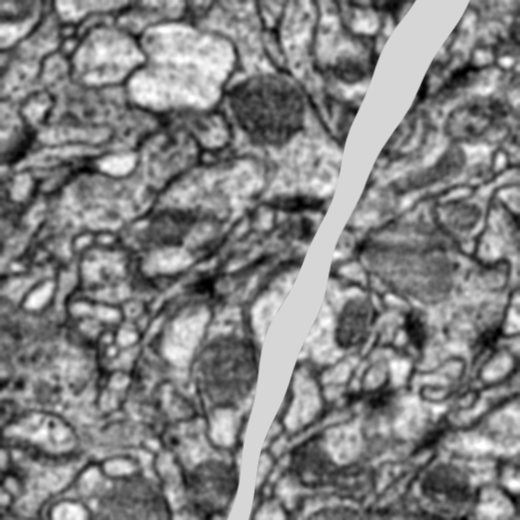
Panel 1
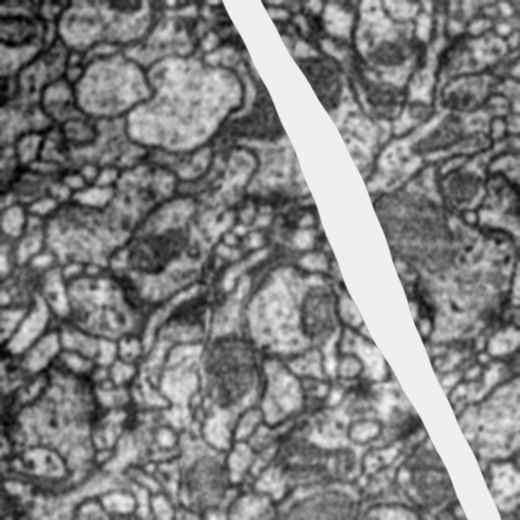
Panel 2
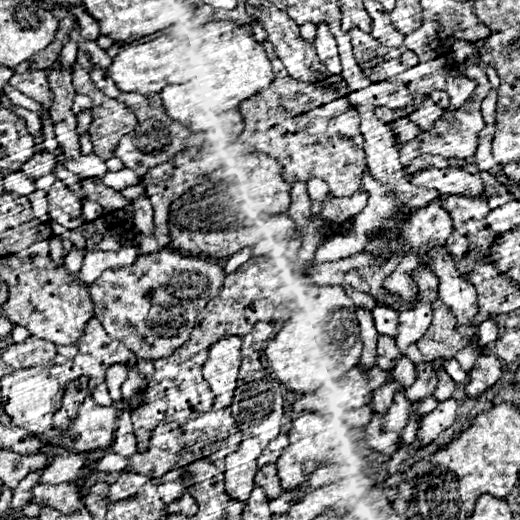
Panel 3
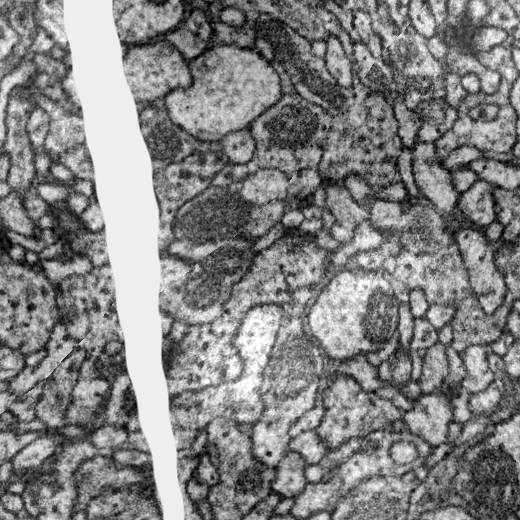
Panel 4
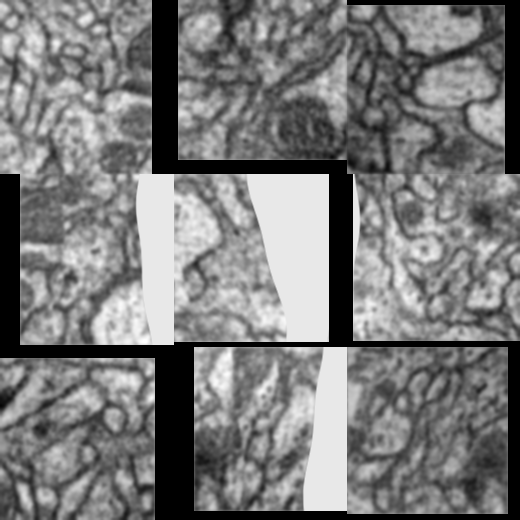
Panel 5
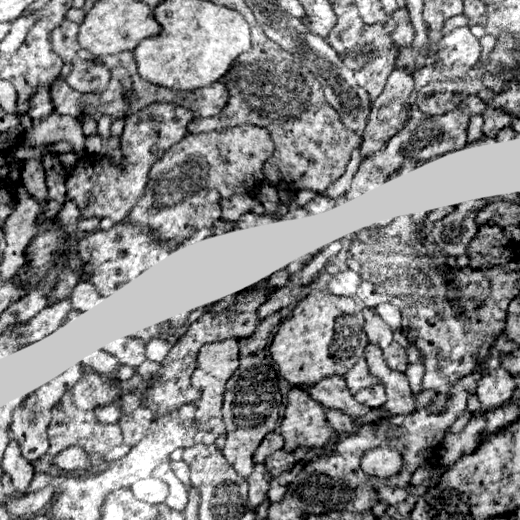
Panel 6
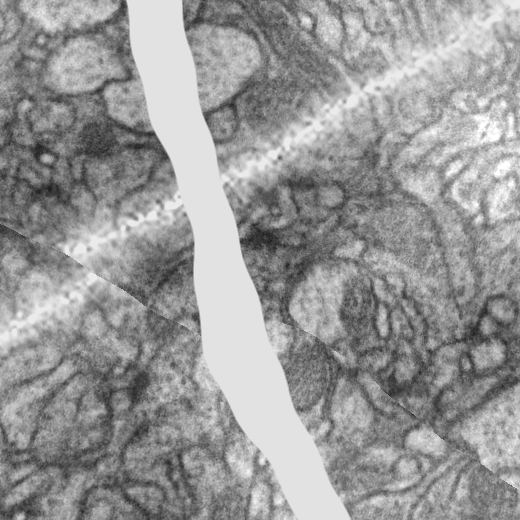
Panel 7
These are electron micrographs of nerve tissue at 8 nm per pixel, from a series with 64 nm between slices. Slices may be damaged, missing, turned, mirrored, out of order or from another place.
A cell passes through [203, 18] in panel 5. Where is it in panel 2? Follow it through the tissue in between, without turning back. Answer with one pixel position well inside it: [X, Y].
[351, 368]

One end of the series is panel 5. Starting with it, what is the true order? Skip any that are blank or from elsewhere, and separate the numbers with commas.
5, 3, 4, 7, 6, 2, 1

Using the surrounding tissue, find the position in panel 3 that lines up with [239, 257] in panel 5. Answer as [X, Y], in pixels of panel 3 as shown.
[287, 100]

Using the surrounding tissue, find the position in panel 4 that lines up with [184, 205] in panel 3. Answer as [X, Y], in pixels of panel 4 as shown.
[193, 209]

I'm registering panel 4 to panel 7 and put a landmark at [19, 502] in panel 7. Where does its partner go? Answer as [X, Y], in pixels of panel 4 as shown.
[17, 472]

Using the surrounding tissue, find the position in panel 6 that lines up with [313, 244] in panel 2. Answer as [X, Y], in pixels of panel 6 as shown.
[342, 263]

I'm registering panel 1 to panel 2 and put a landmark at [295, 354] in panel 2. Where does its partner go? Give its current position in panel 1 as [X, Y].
[326, 368]

